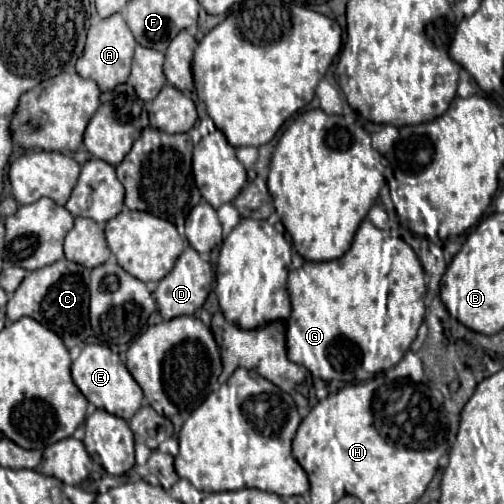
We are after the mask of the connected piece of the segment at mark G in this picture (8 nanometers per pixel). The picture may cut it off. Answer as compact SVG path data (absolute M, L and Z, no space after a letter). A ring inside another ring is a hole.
M369 219L359 225L353 245L343 257L321 263L305 261L303 267L289 271L287 289L293 305L293 313L287 320L287 356L293 363L307 367L312 377L323 381L339 379L355 383L369 379L371 374L387 371L403 357L405 351L409 351L425 315L425 271L417 255L403 239L377 229Z

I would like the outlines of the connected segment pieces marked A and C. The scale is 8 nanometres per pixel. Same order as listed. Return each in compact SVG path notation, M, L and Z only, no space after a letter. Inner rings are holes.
M115 13L107 19L101 19L99 23L91 25L87 31L87 43L83 55L77 59L77 73L85 79L93 79L101 91L113 89L115 85L127 81L129 69L131 69L131 59L133 59L133 49L137 41L131 35L131 29L127 27L125 19L121 13Z
M59 259L59 263L51 263L51 267L41 267L39 271L29 271L17 291L7 301L7 319L17 321L21 317L33 317L47 329L55 331L63 343L71 349L81 345L91 335L89 325L89 269Z

